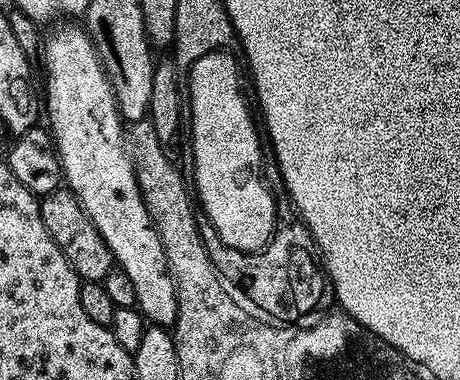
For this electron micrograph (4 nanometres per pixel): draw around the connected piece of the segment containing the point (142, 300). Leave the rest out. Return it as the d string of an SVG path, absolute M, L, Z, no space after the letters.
M62 23L59 29L45 34L40 45L40 58L46 68L46 105L44 101L44 117L47 117L48 128L54 139L54 147L58 158L62 161L62 176L71 194L77 197L84 211L92 219L94 226L100 231L104 243L112 251L117 268L132 279L135 288L135 306L150 325L163 327L173 326L178 318L178 288L174 285L174 276L166 266L166 252L158 229L154 225L145 199L142 198L138 186L135 158L128 148L128 133L124 126L124 118L118 112L118 98L114 96L114 88L102 69L98 53L81 24Z

